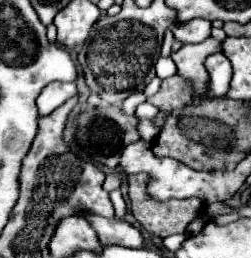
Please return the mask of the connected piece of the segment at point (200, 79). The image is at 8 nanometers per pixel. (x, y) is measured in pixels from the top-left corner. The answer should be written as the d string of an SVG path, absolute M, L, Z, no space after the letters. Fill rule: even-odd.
M210 36L200 44L184 44L178 52L172 54L172 60L178 66L178 74L192 82L196 94L206 92L208 76L206 76L204 60L206 60L206 56L210 56L214 52L222 52L222 44Z

